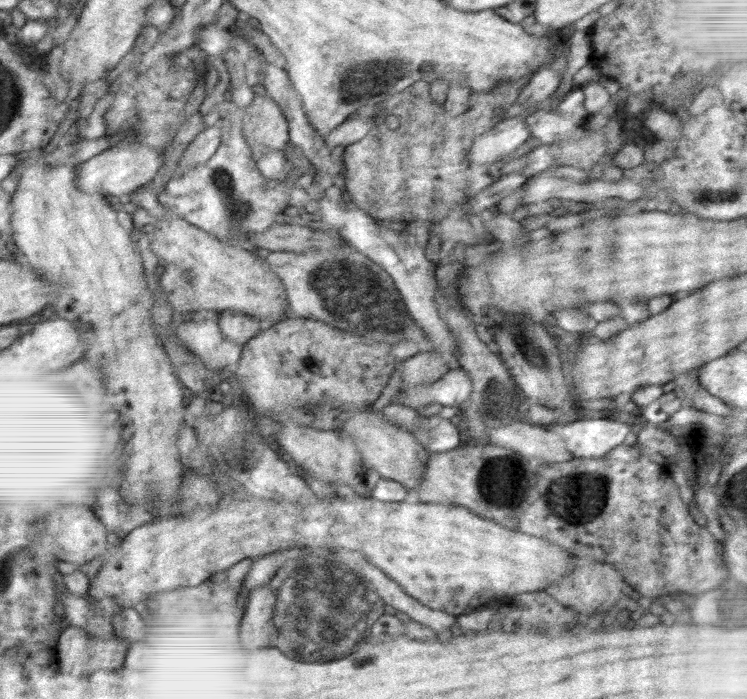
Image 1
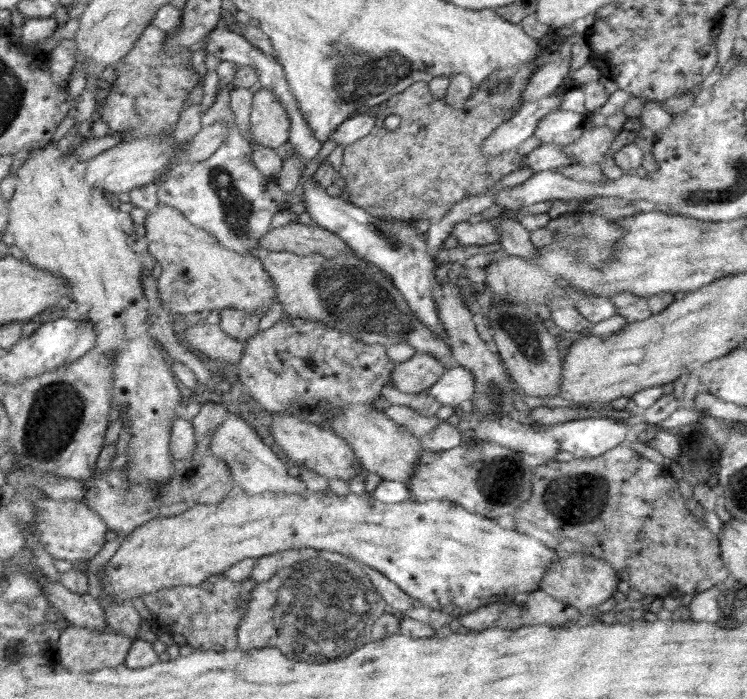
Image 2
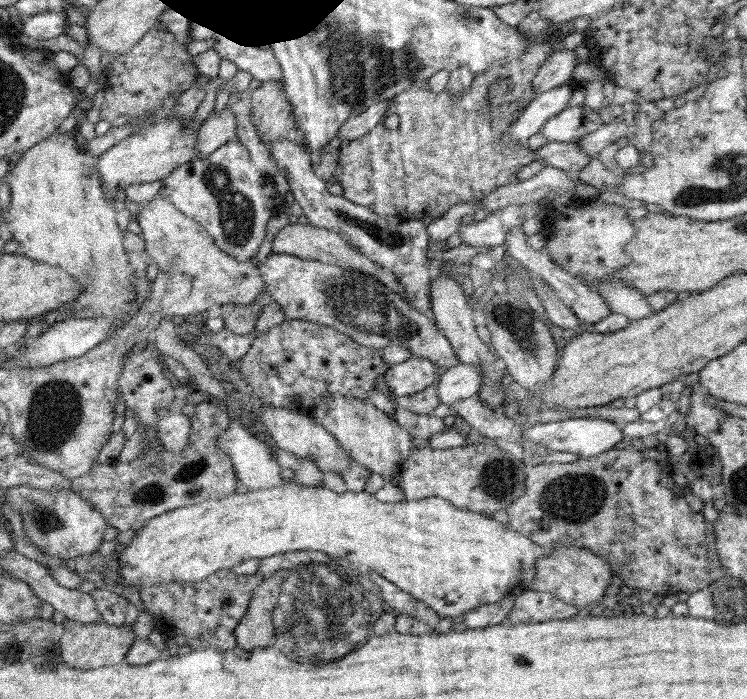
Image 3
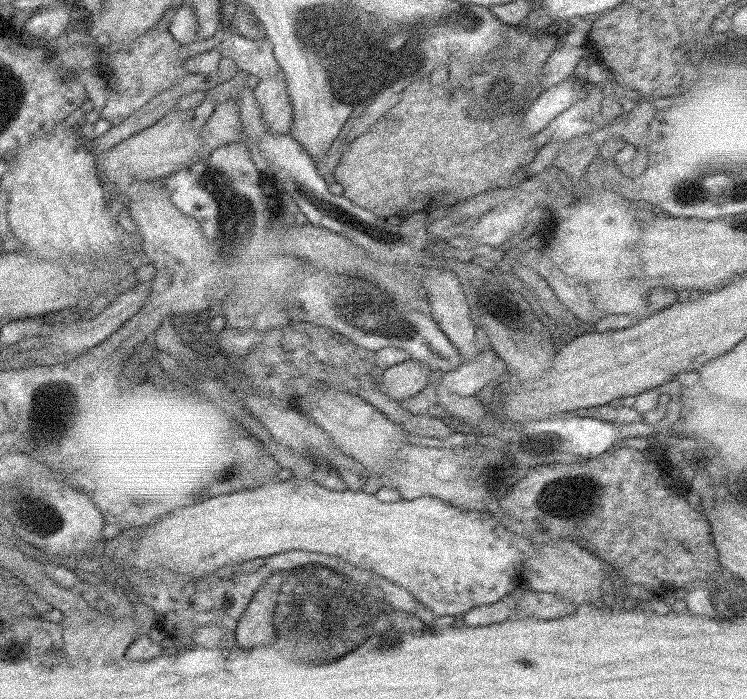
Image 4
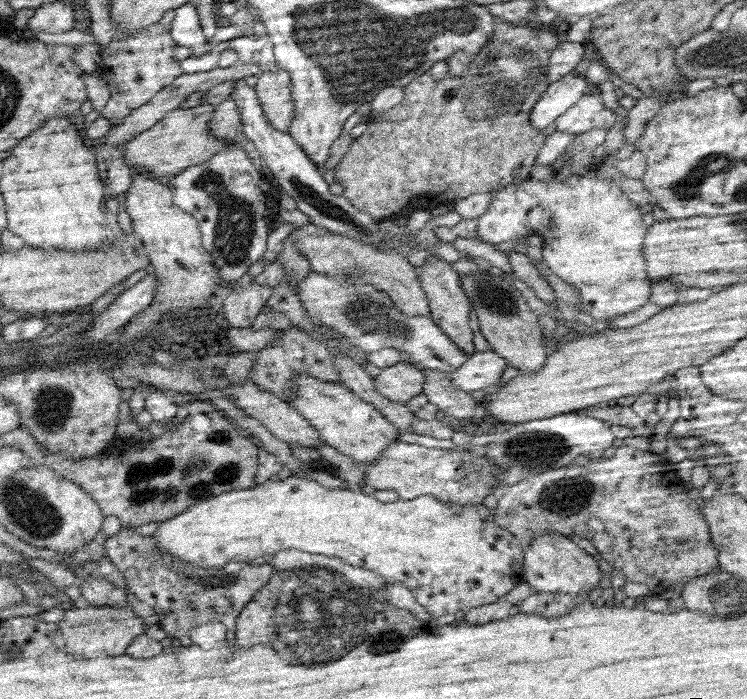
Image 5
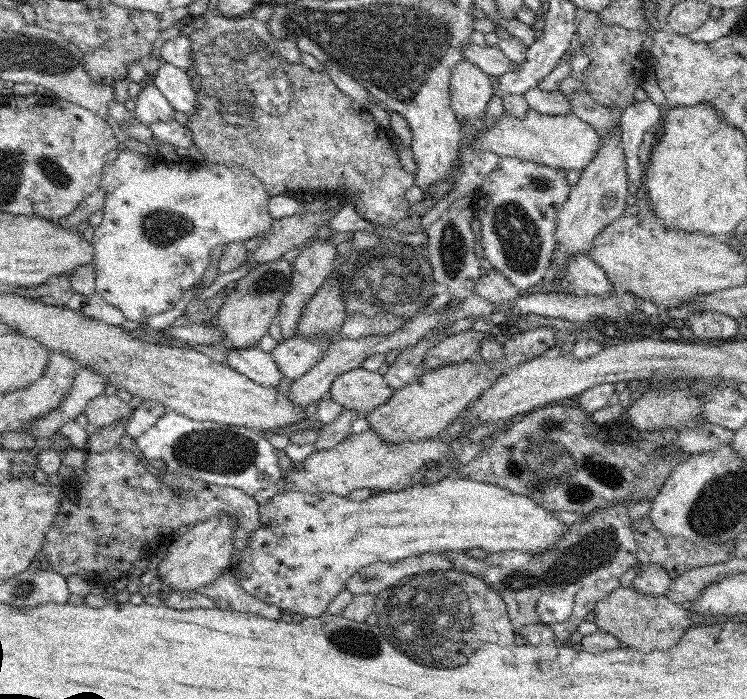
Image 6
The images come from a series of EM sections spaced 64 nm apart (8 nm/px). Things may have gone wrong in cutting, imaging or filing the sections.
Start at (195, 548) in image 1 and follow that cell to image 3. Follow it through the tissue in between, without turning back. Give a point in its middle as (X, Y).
(452, 560)

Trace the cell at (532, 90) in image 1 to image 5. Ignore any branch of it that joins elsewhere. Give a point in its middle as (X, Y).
(567, 55)

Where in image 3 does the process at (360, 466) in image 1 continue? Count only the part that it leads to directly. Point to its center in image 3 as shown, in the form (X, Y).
(297, 433)

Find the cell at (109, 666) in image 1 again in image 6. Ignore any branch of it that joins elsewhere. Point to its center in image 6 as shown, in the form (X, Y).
(647, 623)

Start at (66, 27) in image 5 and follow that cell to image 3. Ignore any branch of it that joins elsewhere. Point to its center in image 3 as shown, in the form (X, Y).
(43, 25)

